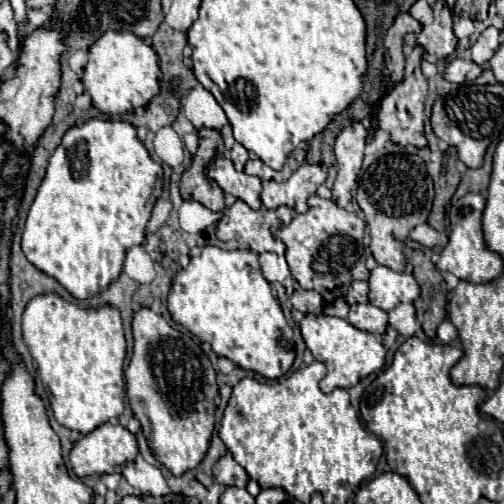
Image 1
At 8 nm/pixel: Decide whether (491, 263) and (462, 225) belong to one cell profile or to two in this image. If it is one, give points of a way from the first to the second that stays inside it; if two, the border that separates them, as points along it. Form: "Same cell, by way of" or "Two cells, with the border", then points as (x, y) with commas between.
Same cell, by way of (494, 260), (471, 251)

